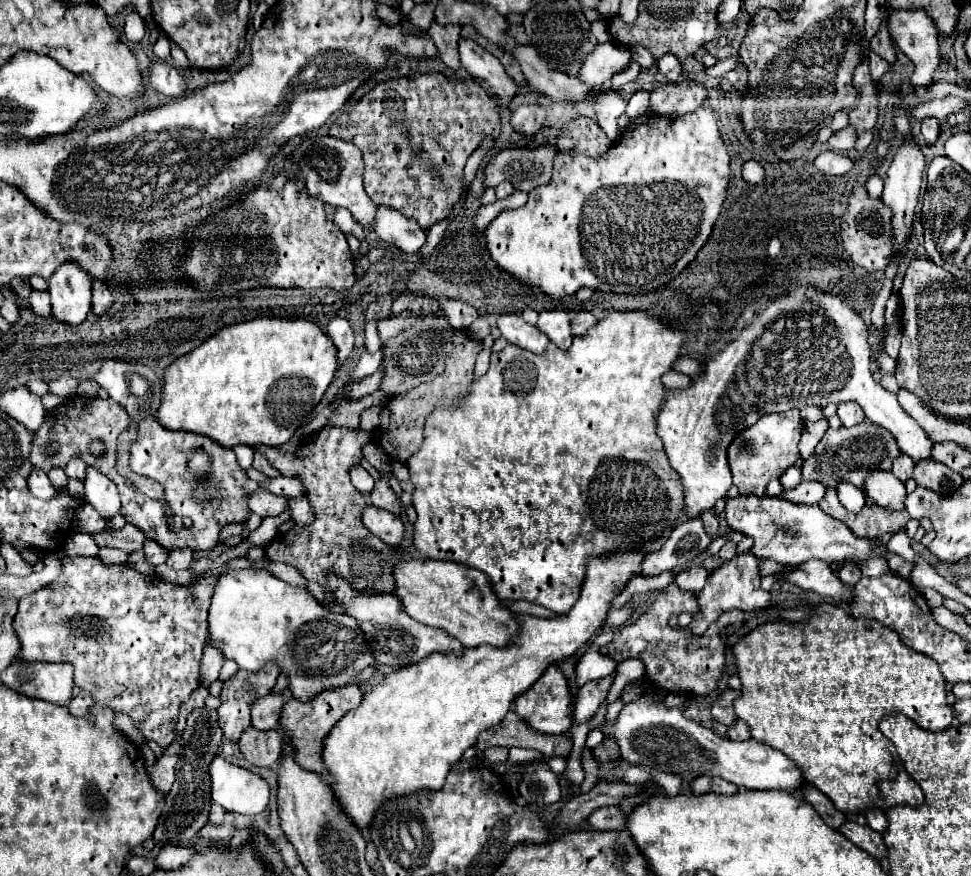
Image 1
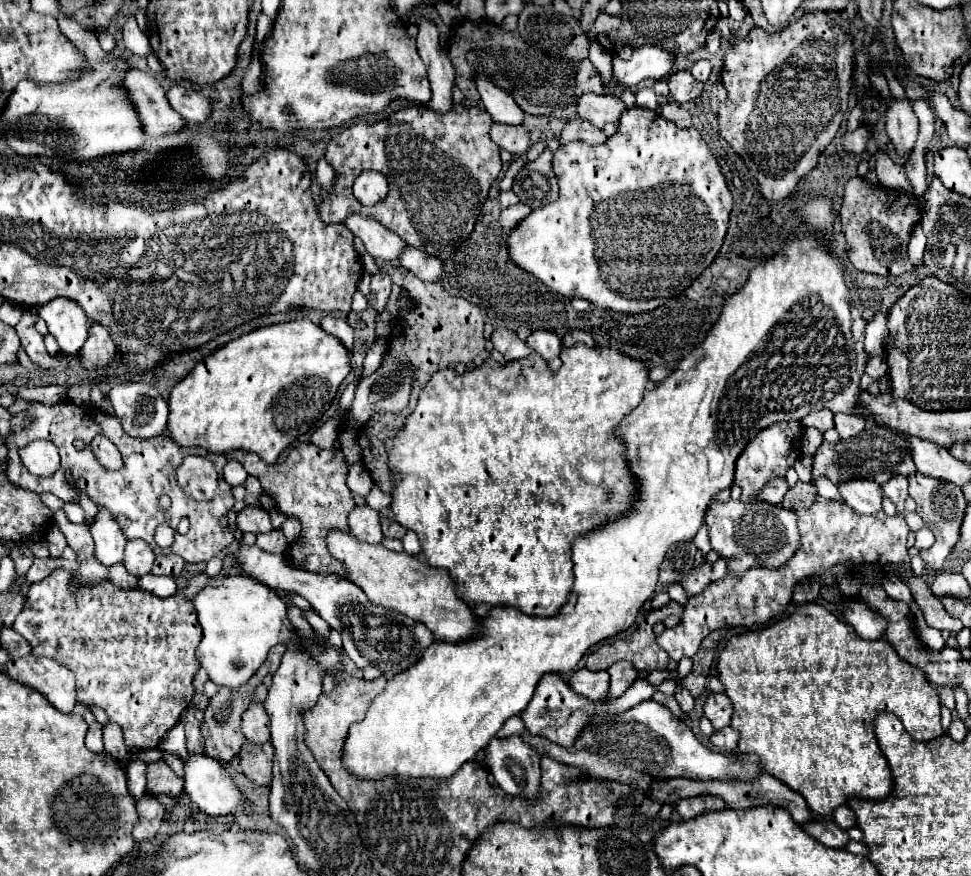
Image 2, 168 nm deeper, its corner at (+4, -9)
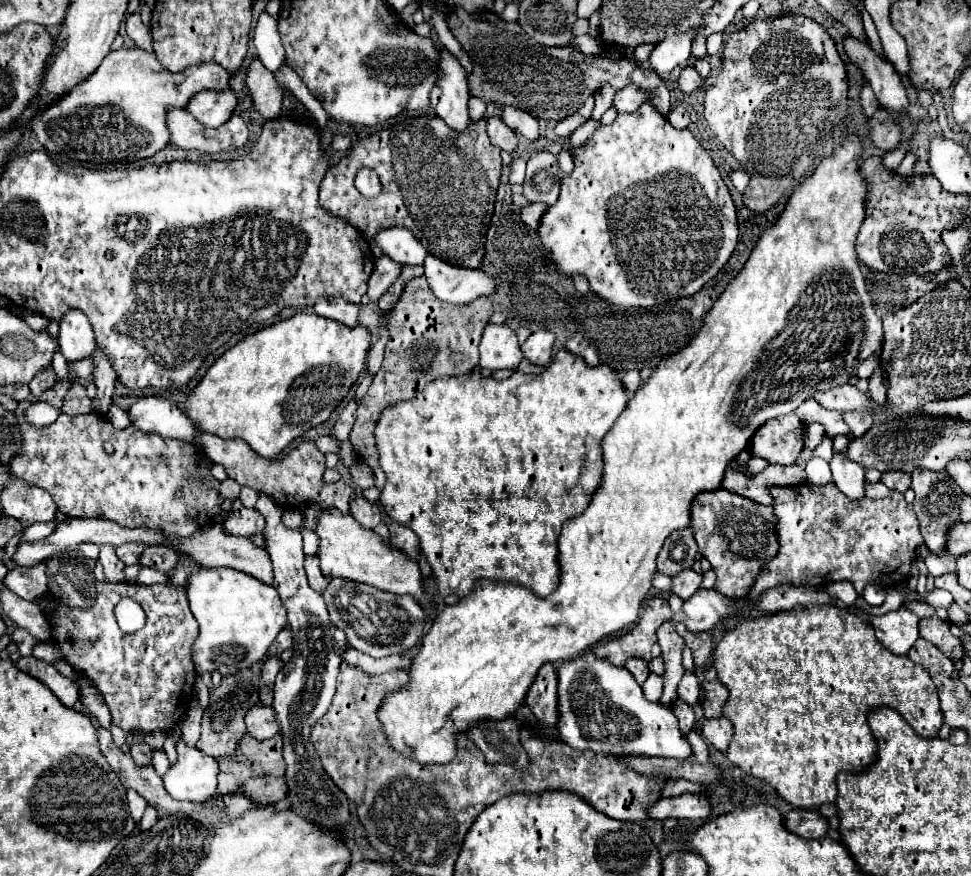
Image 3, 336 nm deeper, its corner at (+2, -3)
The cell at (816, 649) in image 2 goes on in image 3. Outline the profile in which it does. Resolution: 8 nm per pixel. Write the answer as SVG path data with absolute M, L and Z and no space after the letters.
M816 605L817 608L806 608L799 606L788 612L778 612L778 614L764 614L758 618L748 618L736 624L736 628L726 630L724 636L720 638L720 642L714 648L714 668L718 672L718 678L722 684L728 686L730 696L722 708L722 714L732 722L734 726L734 736L732 742L726 750L726 756L730 758L732 764L736 764L738 768L742 768L744 772L766 780L770 786L774 786L778 790L778 794L798 806L798 808L814 808L820 806L824 802L834 802L836 800L836 776L838 772L858 772L864 766L872 764L876 758L876 740L870 732L866 714L872 708L878 706L892 706L894 710L898 710L902 714L902 718L906 718L906 722L924 738L936 738L938 730L942 726L942 712L940 712L940 700L936 696L936 688L934 682L930 678L930 674L920 668L920 664L914 664L908 656L894 656L888 648L884 648L876 636L874 636L874 628L872 624L868 624L864 618L856 616L852 610L838 610L838 608L823 608L825 605Z

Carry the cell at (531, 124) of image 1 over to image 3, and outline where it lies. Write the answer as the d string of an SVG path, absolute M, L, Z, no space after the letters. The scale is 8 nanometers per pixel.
M486 118L486 132L490 136L490 142L498 146L500 150L514 152L518 146L518 136L508 128L500 118Z

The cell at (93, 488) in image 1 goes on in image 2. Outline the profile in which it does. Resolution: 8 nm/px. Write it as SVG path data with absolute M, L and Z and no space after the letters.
M98 506L98 514L94 516L94 524L90 524L90 532L96 544L96 558L112 566L116 562L124 560L124 548L126 548L126 536L122 534L118 522L114 522L114 516L104 506Z

